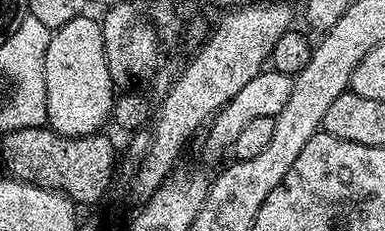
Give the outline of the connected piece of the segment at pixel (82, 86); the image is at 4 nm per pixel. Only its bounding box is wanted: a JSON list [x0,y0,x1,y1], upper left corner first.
[44,16,116,138]

